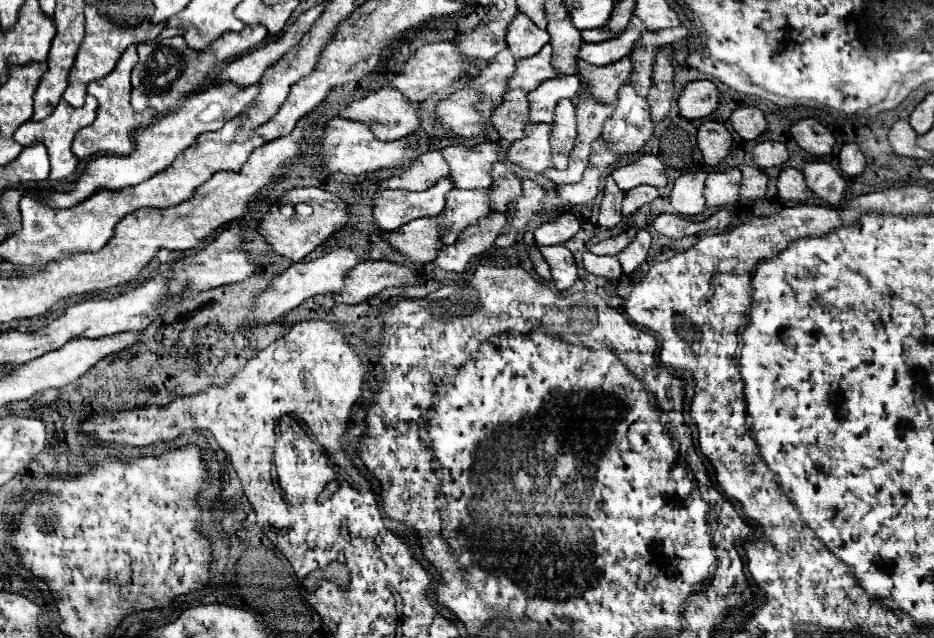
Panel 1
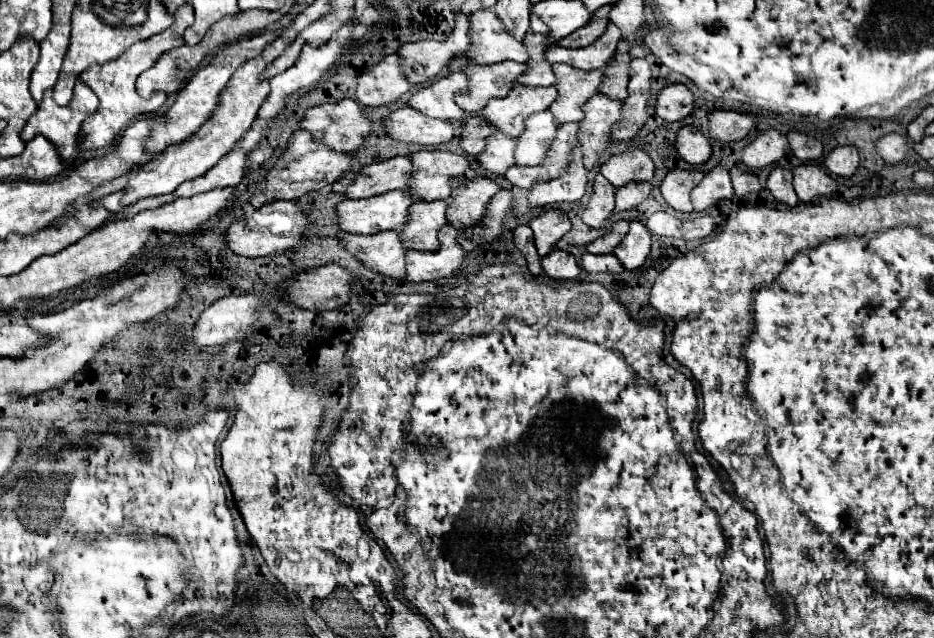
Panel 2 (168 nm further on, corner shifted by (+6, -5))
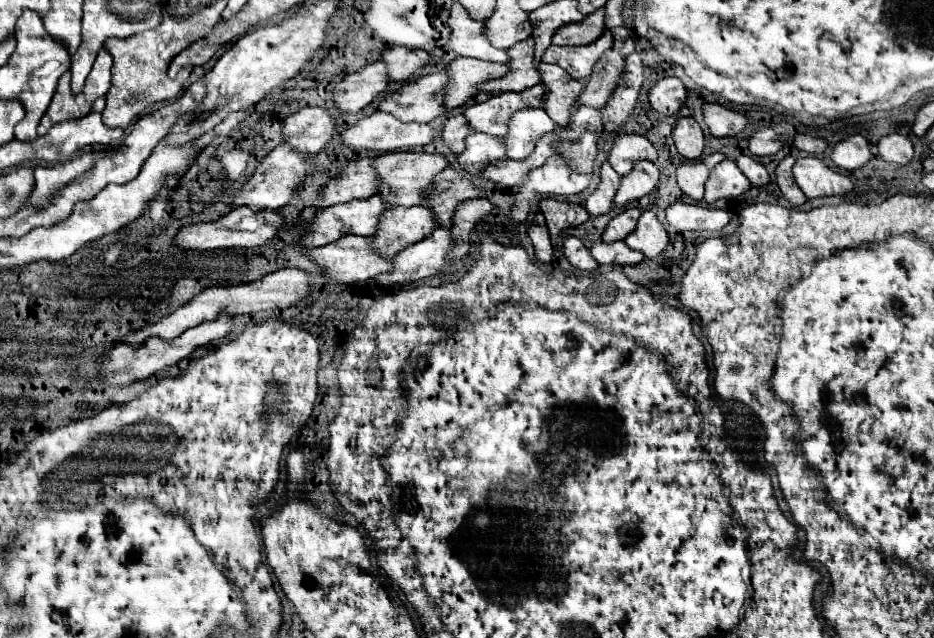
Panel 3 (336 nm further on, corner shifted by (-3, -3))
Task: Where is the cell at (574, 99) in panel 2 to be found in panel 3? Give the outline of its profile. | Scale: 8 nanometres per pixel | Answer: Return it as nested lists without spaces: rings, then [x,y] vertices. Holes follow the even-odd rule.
[[[540,64],[542,84],[548,86],[548,96],[544,96],[544,110],[558,124],[566,126],[568,118],[576,106],[576,98],[584,88],[584,82],[568,78],[568,74],[554,64]]]

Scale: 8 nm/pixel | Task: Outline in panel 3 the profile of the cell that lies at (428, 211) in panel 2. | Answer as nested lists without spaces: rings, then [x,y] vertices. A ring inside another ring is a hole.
[[[392,206],[384,216],[380,216],[380,228],[376,230],[376,248],[384,252],[384,256],[396,256],[402,248],[420,242],[436,228],[434,212],[426,206]]]

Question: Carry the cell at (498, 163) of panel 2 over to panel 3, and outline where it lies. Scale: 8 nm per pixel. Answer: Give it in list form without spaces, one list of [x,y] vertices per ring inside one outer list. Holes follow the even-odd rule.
[[[472,132],[472,136],[468,136],[466,140],[466,150],[458,154],[458,162],[468,174],[478,174],[486,168],[486,164],[498,158],[504,158],[502,140],[480,132]]]

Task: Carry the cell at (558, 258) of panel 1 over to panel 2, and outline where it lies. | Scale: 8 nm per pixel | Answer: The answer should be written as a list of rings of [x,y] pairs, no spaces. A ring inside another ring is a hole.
[[[551,250],[551,254],[541,258],[543,272],[553,280],[571,280],[579,276],[579,264],[575,258],[563,250]]]

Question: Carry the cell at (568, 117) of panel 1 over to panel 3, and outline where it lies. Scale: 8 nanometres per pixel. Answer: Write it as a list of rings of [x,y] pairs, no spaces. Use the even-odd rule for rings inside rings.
[[[524,108],[524,112],[514,112],[508,122],[508,136],[502,138],[506,144],[506,158],[524,160],[540,136],[552,132],[556,124],[542,108]]]

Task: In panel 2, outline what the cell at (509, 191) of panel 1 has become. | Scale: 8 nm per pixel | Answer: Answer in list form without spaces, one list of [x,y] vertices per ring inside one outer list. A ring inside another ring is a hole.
[[[467,172],[467,182],[463,186],[455,186],[451,194],[451,204],[447,210],[447,220],[455,228],[477,226],[481,218],[485,218],[485,210],[489,200],[501,190],[501,186],[481,174]]]

